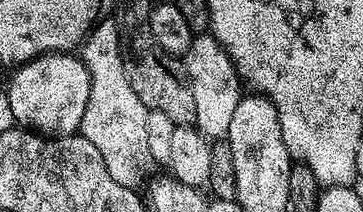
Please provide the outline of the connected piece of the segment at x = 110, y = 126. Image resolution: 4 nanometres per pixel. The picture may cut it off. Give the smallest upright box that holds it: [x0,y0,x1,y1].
[79,16,152,188]

